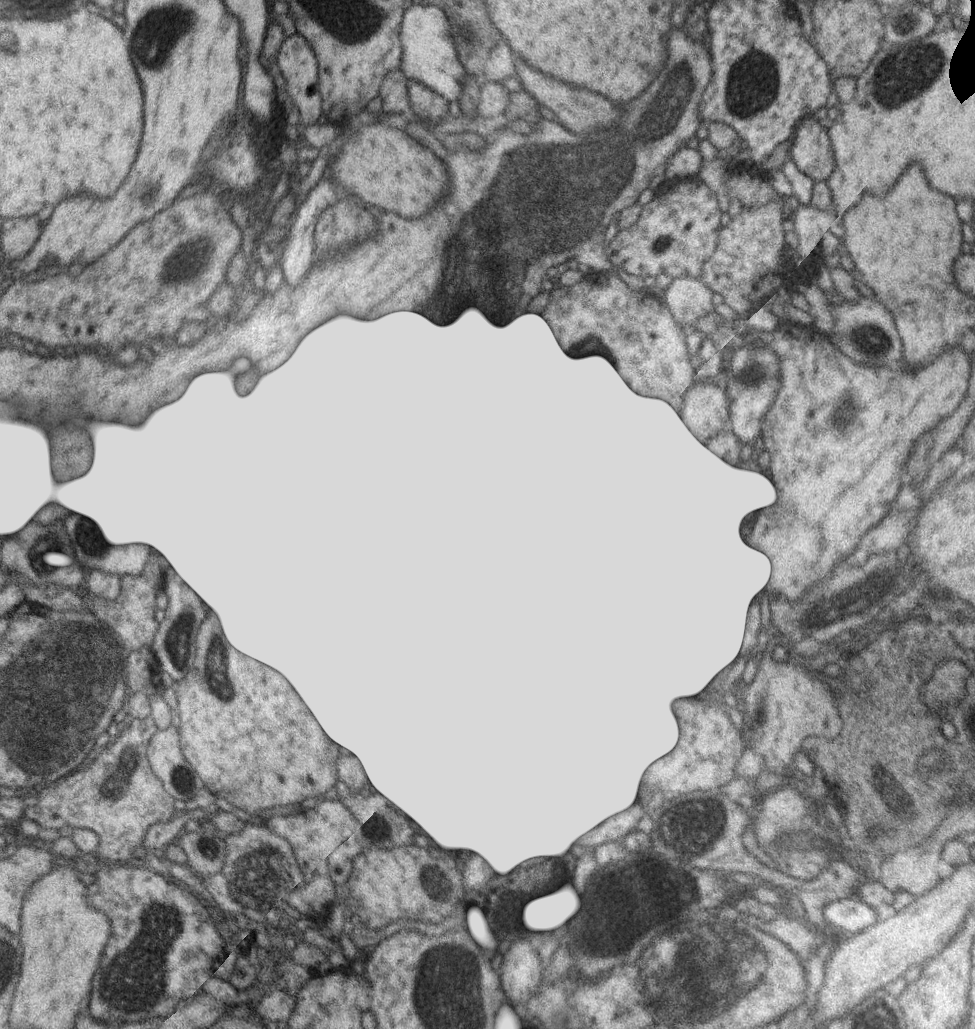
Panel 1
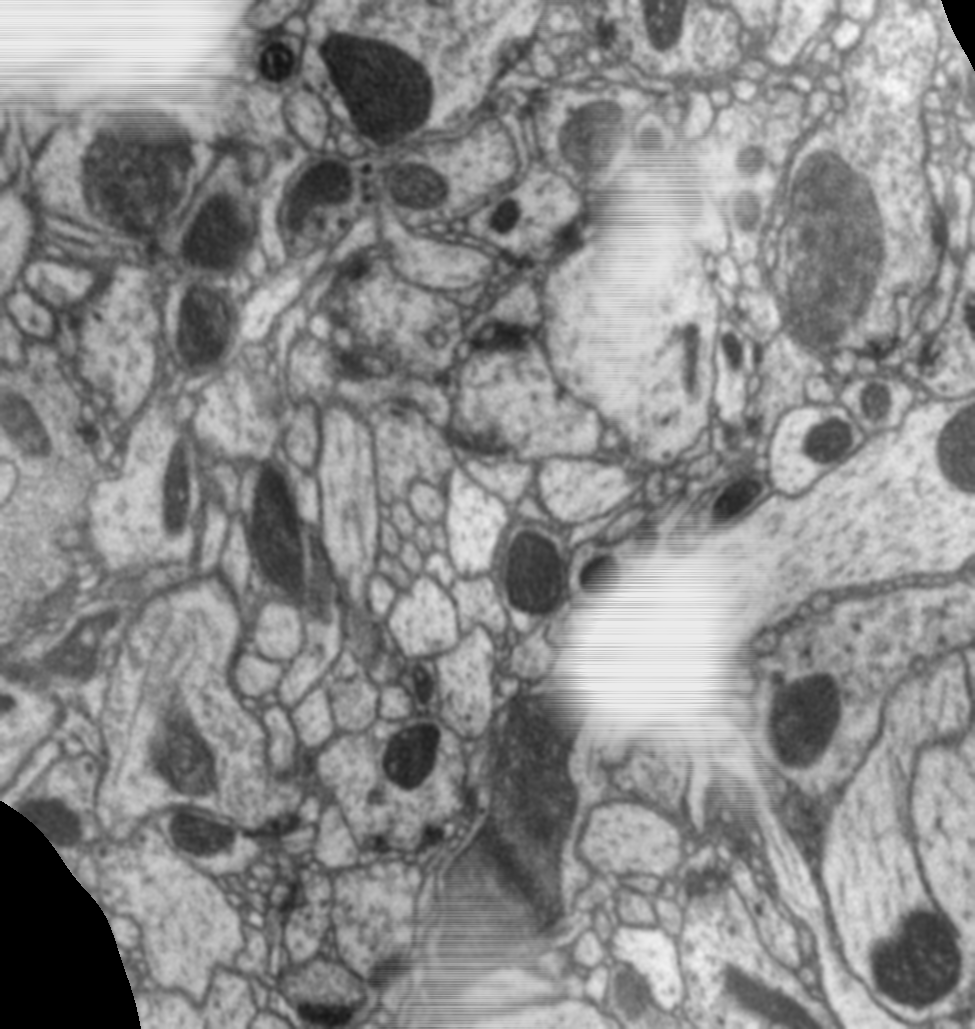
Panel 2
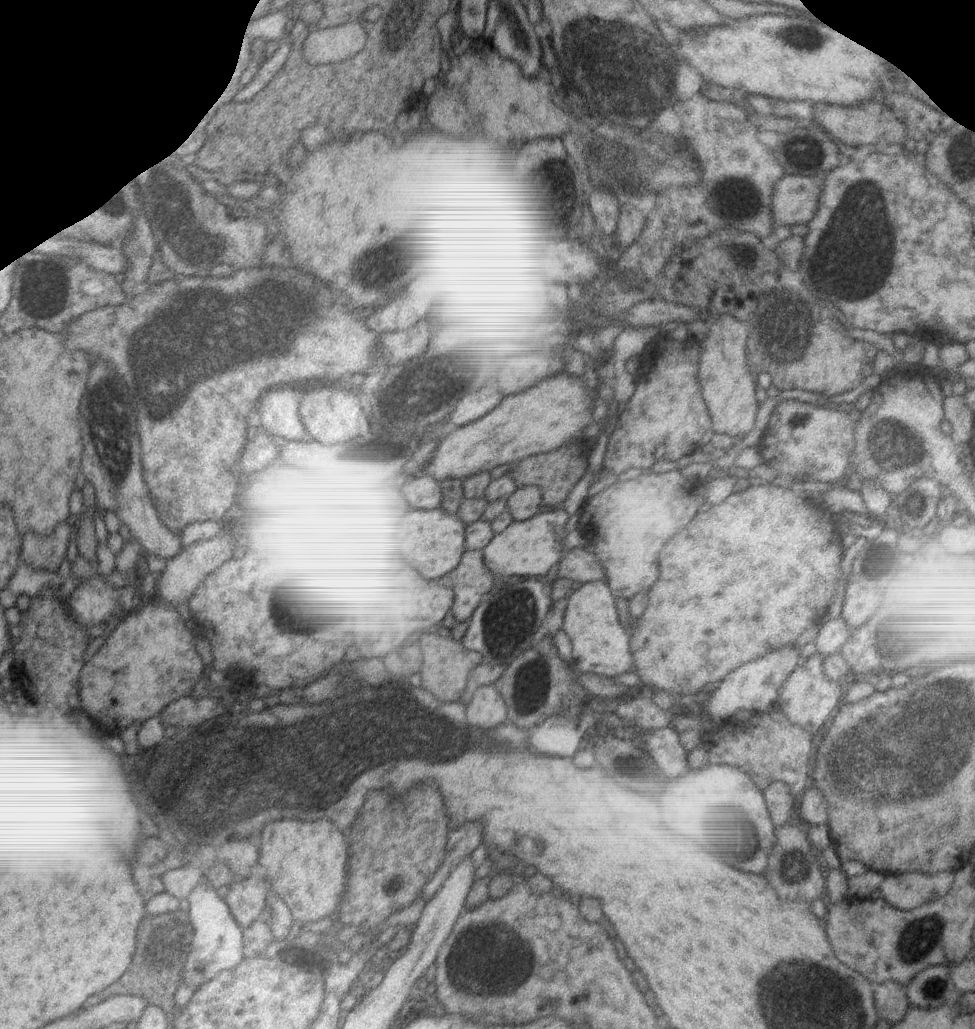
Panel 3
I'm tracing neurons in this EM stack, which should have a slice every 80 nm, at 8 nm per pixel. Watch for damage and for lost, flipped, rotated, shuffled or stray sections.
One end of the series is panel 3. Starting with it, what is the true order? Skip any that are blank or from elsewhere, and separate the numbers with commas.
3, 2, 1

